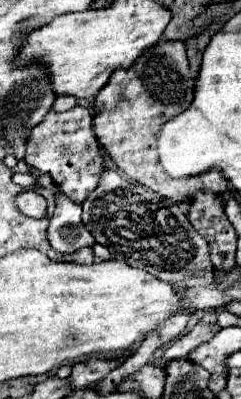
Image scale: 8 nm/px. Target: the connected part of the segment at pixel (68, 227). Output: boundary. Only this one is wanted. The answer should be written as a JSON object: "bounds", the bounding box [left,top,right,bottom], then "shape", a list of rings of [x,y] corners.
{"bounds":[49,189,95,253],"shape":[[[61,189],[55,191],[55,213],[53,213],[51,223],[49,223],[49,243],[59,253],[75,253],[83,247],[95,245],[93,235],[85,229],[85,225],[81,221],[81,205],[75,203],[73,199],[69,199]]]}

